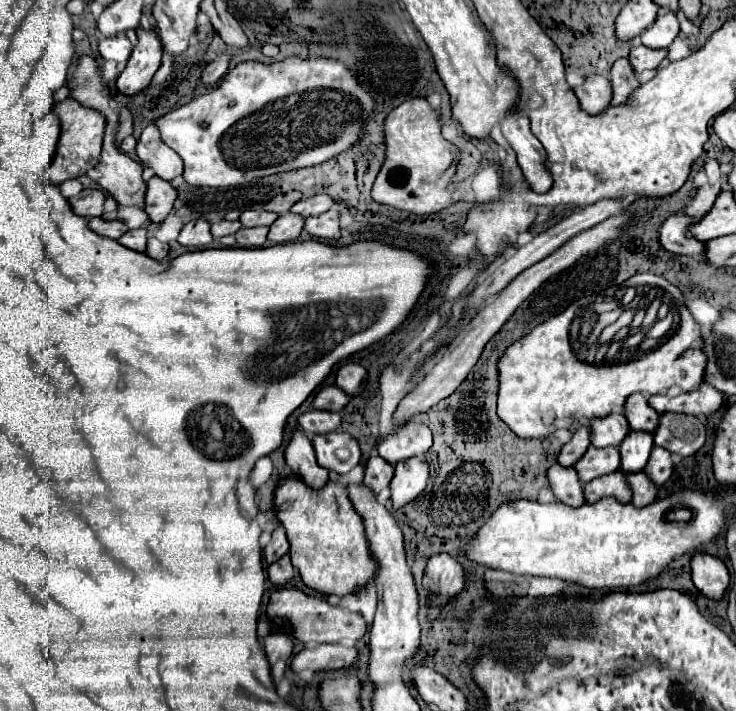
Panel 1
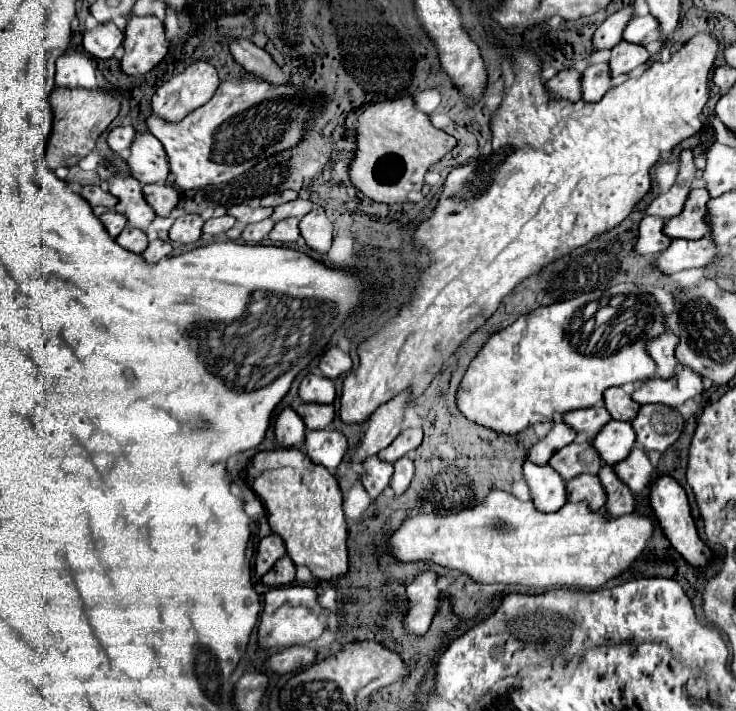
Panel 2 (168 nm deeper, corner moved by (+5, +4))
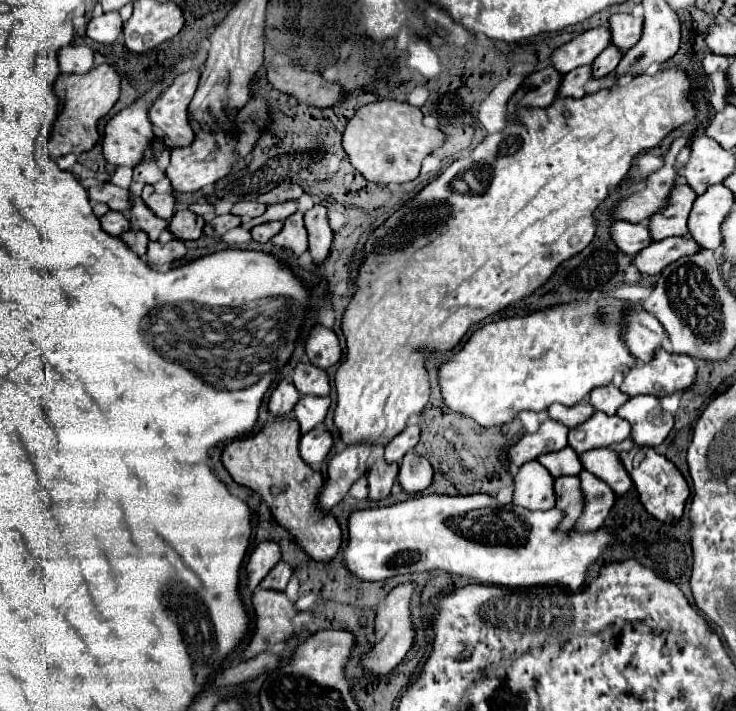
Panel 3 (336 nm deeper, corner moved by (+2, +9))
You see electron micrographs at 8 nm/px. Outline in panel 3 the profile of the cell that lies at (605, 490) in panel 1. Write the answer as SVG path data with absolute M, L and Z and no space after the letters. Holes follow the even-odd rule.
M558 477L554 483L554 491L556 491L556 507L562 509L566 513L564 521L562 521L562 531L572 529L574 523L578 521L578 517L582 515L584 503L586 499L582 497L582 487L578 477Z

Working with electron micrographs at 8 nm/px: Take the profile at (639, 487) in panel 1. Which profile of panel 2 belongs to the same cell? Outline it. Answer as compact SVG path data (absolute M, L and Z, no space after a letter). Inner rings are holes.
M603 466L599 470L599 482L603 482L603 490L607 494L607 502L605 502L605 512L611 518L623 516L623 514L631 514L633 512L633 494L631 490L627 490L627 486L623 486L623 482L619 482L619 478L615 478L615 472L611 470L611 466Z

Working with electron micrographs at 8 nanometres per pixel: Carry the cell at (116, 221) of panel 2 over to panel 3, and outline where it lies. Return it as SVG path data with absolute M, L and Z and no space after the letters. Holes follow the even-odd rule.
M108 211L106 215L100 217L100 223L102 223L102 229L114 237L118 237L130 229L130 221L118 211Z

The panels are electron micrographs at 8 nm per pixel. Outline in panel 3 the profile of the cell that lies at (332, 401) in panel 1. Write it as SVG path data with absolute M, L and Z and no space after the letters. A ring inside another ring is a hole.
M300 363L294 369L294 385L302 395L330 395L330 381L324 369L316 369L314 365Z

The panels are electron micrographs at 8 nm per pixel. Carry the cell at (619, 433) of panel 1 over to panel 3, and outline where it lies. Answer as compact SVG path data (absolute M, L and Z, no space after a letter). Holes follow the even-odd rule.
M578 403L574 407L566 407L566 405L550 405L548 409L550 417L560 421L566 427L578 427L584 421L588 421L594 415L594 407L590 407L590 403Z

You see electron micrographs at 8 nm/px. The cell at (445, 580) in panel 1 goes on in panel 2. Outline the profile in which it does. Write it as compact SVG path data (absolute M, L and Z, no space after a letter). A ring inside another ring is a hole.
M421 572L411 584L407 584L405 596L407 608L403 616L403 628L407 634L423 636L429 630L441 596L437 588L437 574Z

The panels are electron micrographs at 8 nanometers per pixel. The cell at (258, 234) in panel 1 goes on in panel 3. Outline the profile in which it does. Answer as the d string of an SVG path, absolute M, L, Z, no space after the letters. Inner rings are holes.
M272 221L272 223L262 223L252 227L252 239L258 243L266 243L270 241L278 231L282 229L282 221Z

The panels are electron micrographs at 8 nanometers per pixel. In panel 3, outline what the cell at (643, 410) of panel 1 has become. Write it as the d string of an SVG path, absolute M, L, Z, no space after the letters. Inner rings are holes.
M606 385L606 387L598 387L590 393L590 405L596 411L602 411L606 415L616 415L618 407L622 407L630 397L626 393L622 393L616 385Z

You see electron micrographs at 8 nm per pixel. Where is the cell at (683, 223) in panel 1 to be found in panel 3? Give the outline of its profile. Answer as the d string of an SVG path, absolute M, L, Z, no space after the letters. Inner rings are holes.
M616 221L610 231L612 231L614 243L628 255L636 255L638 251L646 249L646 245L652 243L650 229L644 223L630 225L628 221Z

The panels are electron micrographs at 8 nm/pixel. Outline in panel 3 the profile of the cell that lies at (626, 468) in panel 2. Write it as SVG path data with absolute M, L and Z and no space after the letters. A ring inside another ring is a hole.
M592 449L582 453L580 459L582 465L590 473L606 481L616 495L624 495L632 487L632 479L620 461L620 455L614 449Z

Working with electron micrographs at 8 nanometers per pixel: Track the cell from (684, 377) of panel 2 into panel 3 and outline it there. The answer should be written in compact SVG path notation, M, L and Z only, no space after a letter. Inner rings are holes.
M658 349L650 363L632 367L620 389L630 397L656 395L666 397L676 391L686 391L696 381L698 367L688 355L674 355Z

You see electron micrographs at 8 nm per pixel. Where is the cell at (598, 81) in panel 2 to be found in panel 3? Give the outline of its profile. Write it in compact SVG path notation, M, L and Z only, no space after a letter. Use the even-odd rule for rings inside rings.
M586 65L586 67L578 67L570 73L564 75L562 79L562 85L560 85L560 95L562 97L574 97L574 99L580 99L586 95L584 91L584 85L592 79L592 65Z

